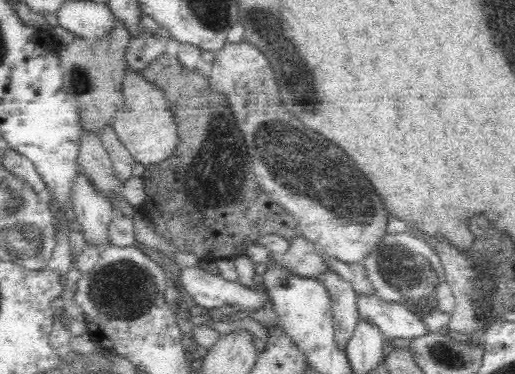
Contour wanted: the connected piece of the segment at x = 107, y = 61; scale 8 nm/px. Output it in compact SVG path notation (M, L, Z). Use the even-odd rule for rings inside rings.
M119 18L114 19L113 31L103 39L88 41L76 37L59 51L65 90L75 99L82 128L91 132L100 133L101 128L111 125L115 114L124 106L122 84L123 77L128 72L126 52L132 36Z

